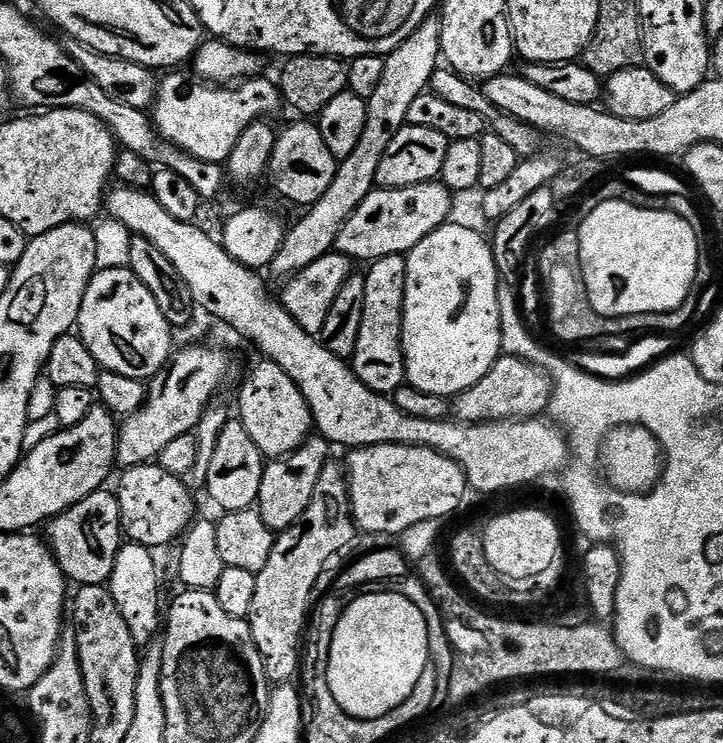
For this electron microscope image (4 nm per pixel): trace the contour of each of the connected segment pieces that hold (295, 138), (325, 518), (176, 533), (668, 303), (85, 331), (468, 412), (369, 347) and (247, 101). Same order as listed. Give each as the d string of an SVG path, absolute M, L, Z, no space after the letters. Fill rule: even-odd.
M300 122L304 124L292 124L285 132L281 131L276 137L276 145L272 151L272 157L268 159L267 179L272 179L272 184L289 200L292 204L304 204L303 206L311 206L318 202L318 198L322 198L322 194L326 194L326 190L330 190L330 182L334 182L334 174L336 173L337 161L334 154L330 154L330 150L326 150L326 142L322 142L322 134L319 127L312 122Z
M329 462L322 466L322 474L318 474L318 486L314 486L314 498L310 498L310 506L306 506L306 514L294 522L285 532L279 533L274 550L270 550L270 559L266 567L256 573L254 586L254 606L246 618L252 628L252 637L258 646L260 655L264 657L264 670L267 679L272 682L288 682L298 672L302 664L302 637L310 620L310 609L313 607L312 591L324 572L324 567L358 536L356 521L352 519L352 503L348 500L348 477L345 469Z
M156 462L126 468L119 474L120 488L115 489L115 494L120 503L120 526L131 543L159 550L183 537L193 523L194 515L189 485L181 477L162 470Z
M600 200L597 205L597 208L581 222L580 229L578 229L580 269L584 275L584 285L588 291L590 306L594 306L594 310L598 310L598 314L603 316L637 316L638 314L650 314L651 312L672 312L678 306L682 306L682 302L686 302L686 298L693 295L696 272L700 269L702 263L702 257L700 257L701 237L692 229L690 222L678 218L678 214L659 212L653 208L641 209L630 202L622 202L621 200Z
M129 267L99 269L92 275L86 294L82 298L78 335L90 350L90 354L94 354L96 363L103 371L122 374L126 378L135 380L148 382L159 377L167 369L174 355L172 325L166 322L162 310L158 310L158 302L154 302L154 294L150 294L150 290L146 290L146 286L142 286L140 279Z
M501 355L490 374L470 390L451 401L455 419L462 424L485 424L491 420L531 420L549 411L552 402L552 377L544 369L520 356Z
M403 255L387 256L371 261L368 272L363 273L366 282L366 302L362 302L362 326L358 330L358 346L350 358L352 371L370 390L381 394L394 394L405 387L404 347L402 346L402 318L406 298L406 259Z
M168 74L159 81L154 101L155 128L169 143L206 162L224 164L251 124L282 108L279 87L265 78L253 78L235 86L213 86L176 75L180 74Z

